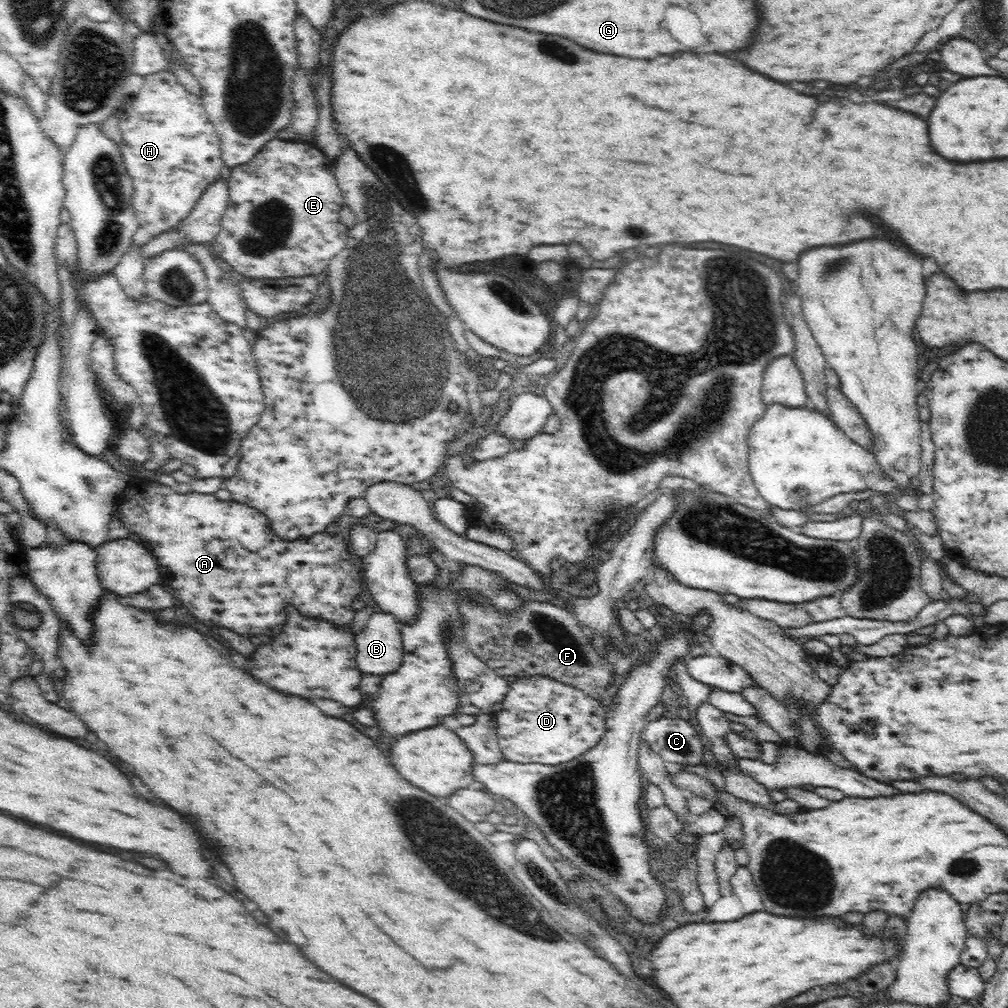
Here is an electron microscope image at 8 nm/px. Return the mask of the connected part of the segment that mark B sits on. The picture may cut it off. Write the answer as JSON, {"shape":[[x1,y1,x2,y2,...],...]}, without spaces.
{"shape":[[377,609,366,628,354,634,353,660,365,675,396,672,401,662,401,626,389,613]]}

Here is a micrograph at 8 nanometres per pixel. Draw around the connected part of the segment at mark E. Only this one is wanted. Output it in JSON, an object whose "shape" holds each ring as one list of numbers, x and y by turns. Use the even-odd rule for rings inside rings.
{"shape":[[273,139,270,140,256,154,255,159,246,162,246,164,238,164,234,168,227,168,226,171,232,171,230,180,227,180,228,192,230,192,230,200,228,206,221,219,221,230,217,233,216,240,212,240,211,250,218,252,226,262,228,267,236,270,240,274,249,278,284,278,284,276,321,276,328,266,328,260,332,260,332,256,336,256,336,252,344,248,344,244,348,242,348,228,342,224,340,220,340,211,344,206,344,197,340,195,340,187,337,178,332,174,334,162,329,160,324,152,313,143,302,141,285,141]]}

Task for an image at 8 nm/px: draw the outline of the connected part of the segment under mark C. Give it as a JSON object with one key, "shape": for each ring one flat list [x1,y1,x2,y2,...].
{"shape":[[660,716,656,720,650,720,646,722,646,728,641,734,641,740,643,743,650,745,655,753,660,755,660,758,664,760,670,767,679,766,700,766,704,762,704,747,696,729,689,721,684,719,666,719,666,717]]}

